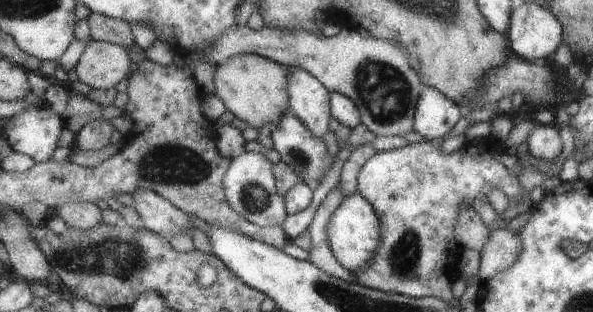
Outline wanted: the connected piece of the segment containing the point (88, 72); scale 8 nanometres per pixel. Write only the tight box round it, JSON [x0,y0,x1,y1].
[75,39,133,90]

